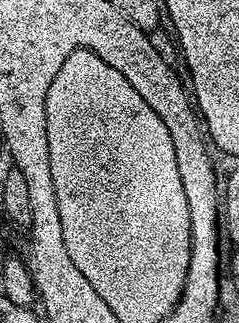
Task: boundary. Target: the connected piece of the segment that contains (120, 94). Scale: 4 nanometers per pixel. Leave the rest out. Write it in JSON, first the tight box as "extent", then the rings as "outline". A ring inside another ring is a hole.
{"extent":[46,49,188,301],"outline":[[[78,49],[73,51],[62,63],[58,75],[54,75],[54,83],[50,84],[52,91],[52,113],[46,113],[46,142],[49,144],[49,165],[54,169],[54,193],[58,201],[58,213],[62,222],[62,237],[65,240],[66,251],[69,252],[70,259],[74,262],[74,267],[78,270],[84,266],[84,245],[116,245],[116,301],[164,301],[164,273],[168,273],[168,261],[156,261],[156,249],[176,249],[176,245],[156,245],[156,237],[160,233],[136,233],[136,253],[128,257],[128,261],[120,261],[120,229],[188,229],[188,213],[186,213],[186,201],[184,193],[180,187],[180,179],[174,163],[174,143],[176,142],[173,130],[168,126],[162,127],[160,121],[148,121],[144,117],[145,99],[133,88],[133,84],[122,75],[121,71],[116,71],[108,63],[104,63],[97,54],[90,50]]]}

